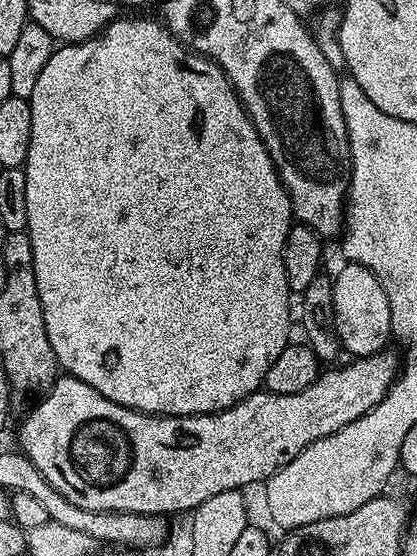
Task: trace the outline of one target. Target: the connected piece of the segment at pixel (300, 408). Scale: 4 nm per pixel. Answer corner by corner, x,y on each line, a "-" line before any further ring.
383,350
371,356
360,356
351,359
349,361
351,364
339,363
337,366
327,367
330,369
327,372
325,369
319,375
318,380
312,382
312,386
308,386
299,392
268,392
259,390
252,393
248,398
236,402
232,407
226,408
223,412
205,412
199,416
154,416
151,412
139,412
137,408
120,406
116,402
104,398
104,394
100,394
100,390
92,390
92,386
88,386
88,382
80,382
80,378
62,374
55,380
49,392
39,399
42,401
23,418
22,425
18,428
17,447
30,459
32,466
36,466
36,470
40,470
40,474
44,474
44,478
48,478
52,490
64,494
64,498
68,498
68,502
75,503
82,510
131,512
132,514
148,514
149,516
161,516
163,518
169,517
178,511
194,511
206,499
213,498
216,494
224,494
225,491
241,490
250,482
269,480
284,466
288,466
288,462
292,462
292,458
300,455
312,442
316,442
328,434
336,434
336,430
344,430
344,426
348,426
348,422
356,422
356,418
368,414
368,410
375,408
386,397
388,390
394,385
395,380
398,379
400,356
397,351
395,351
396,353
390,351

